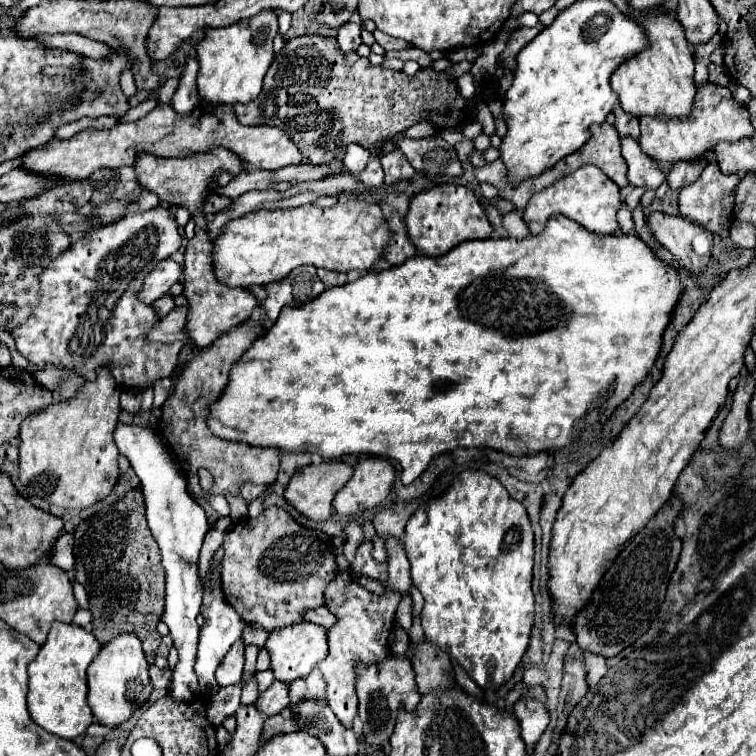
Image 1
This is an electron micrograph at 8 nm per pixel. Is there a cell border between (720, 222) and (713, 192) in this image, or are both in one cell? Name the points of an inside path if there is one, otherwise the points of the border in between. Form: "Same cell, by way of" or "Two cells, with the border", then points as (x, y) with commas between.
Same cell, by way of (717, 207)

